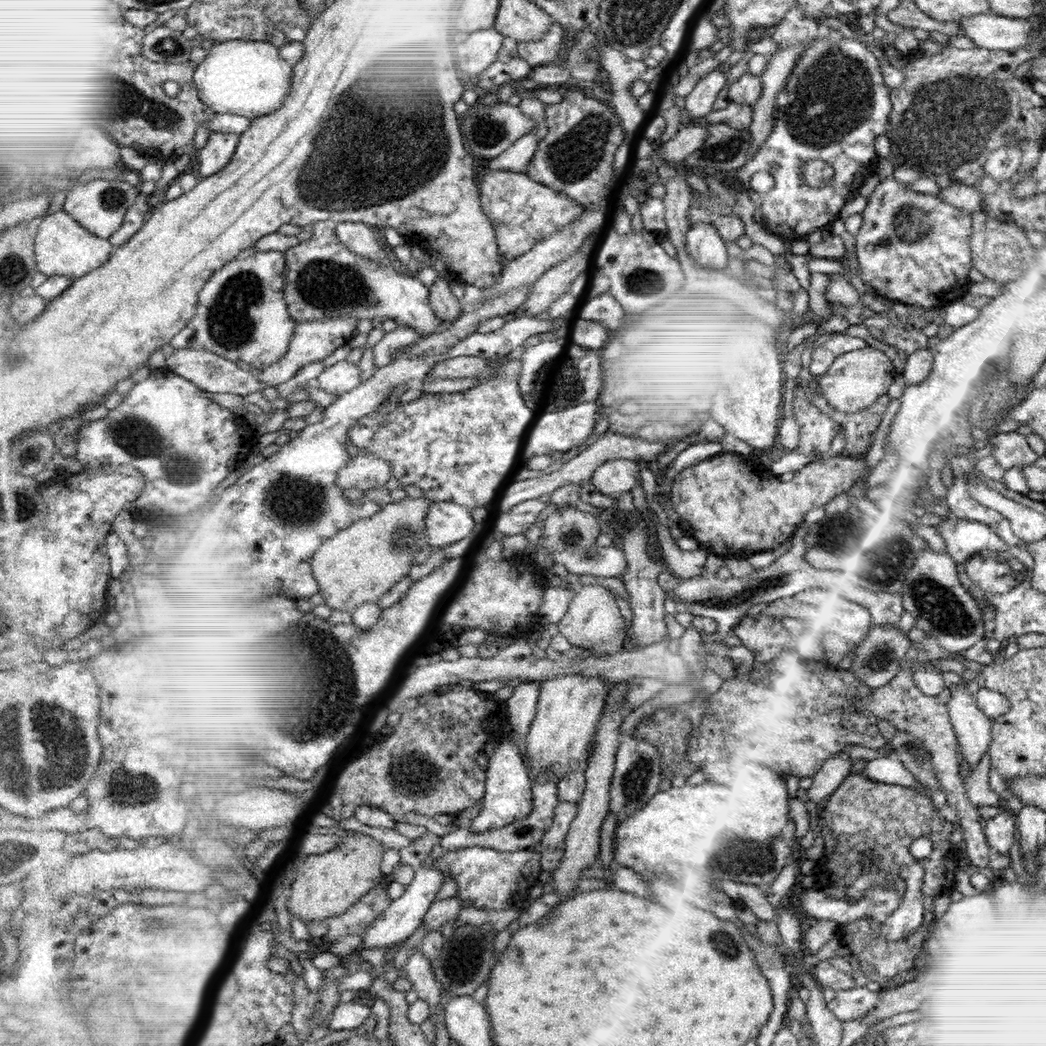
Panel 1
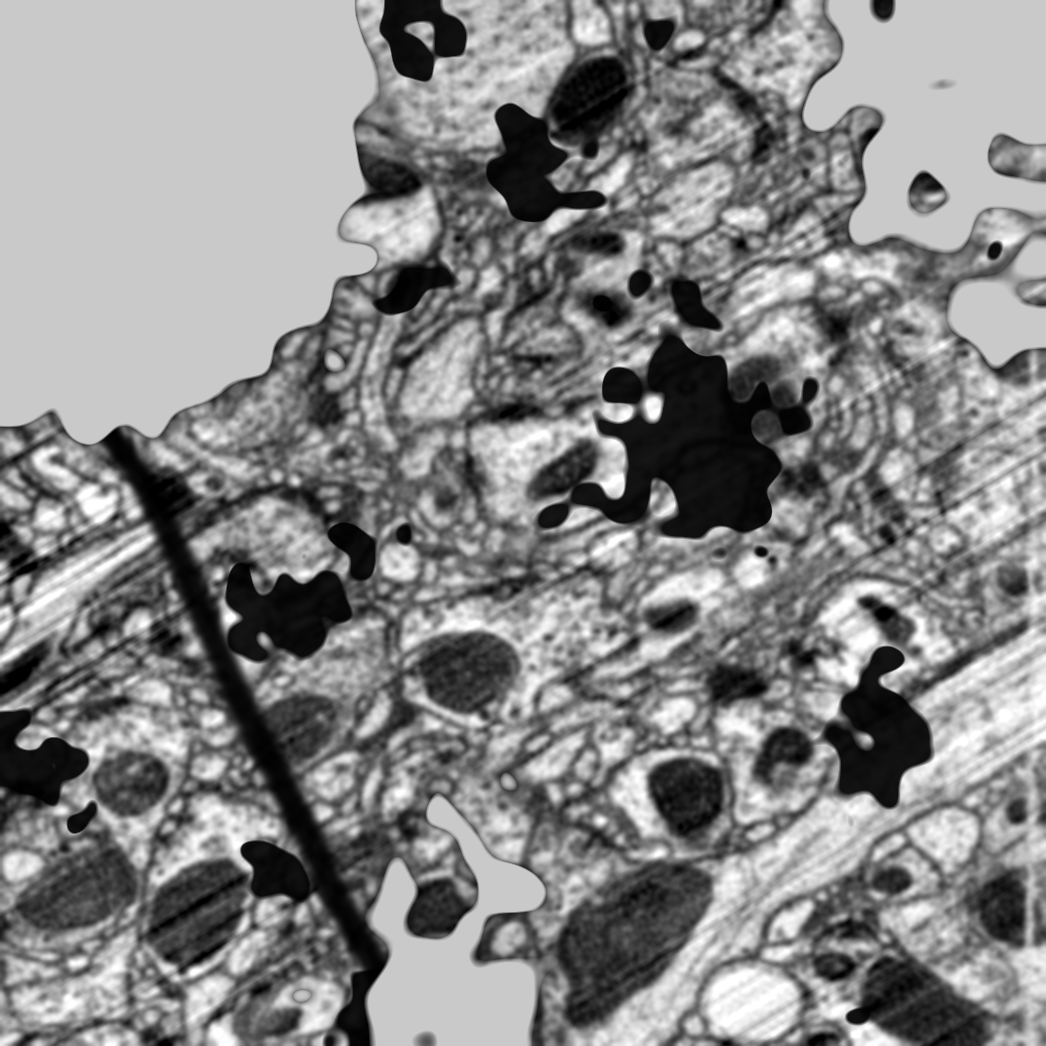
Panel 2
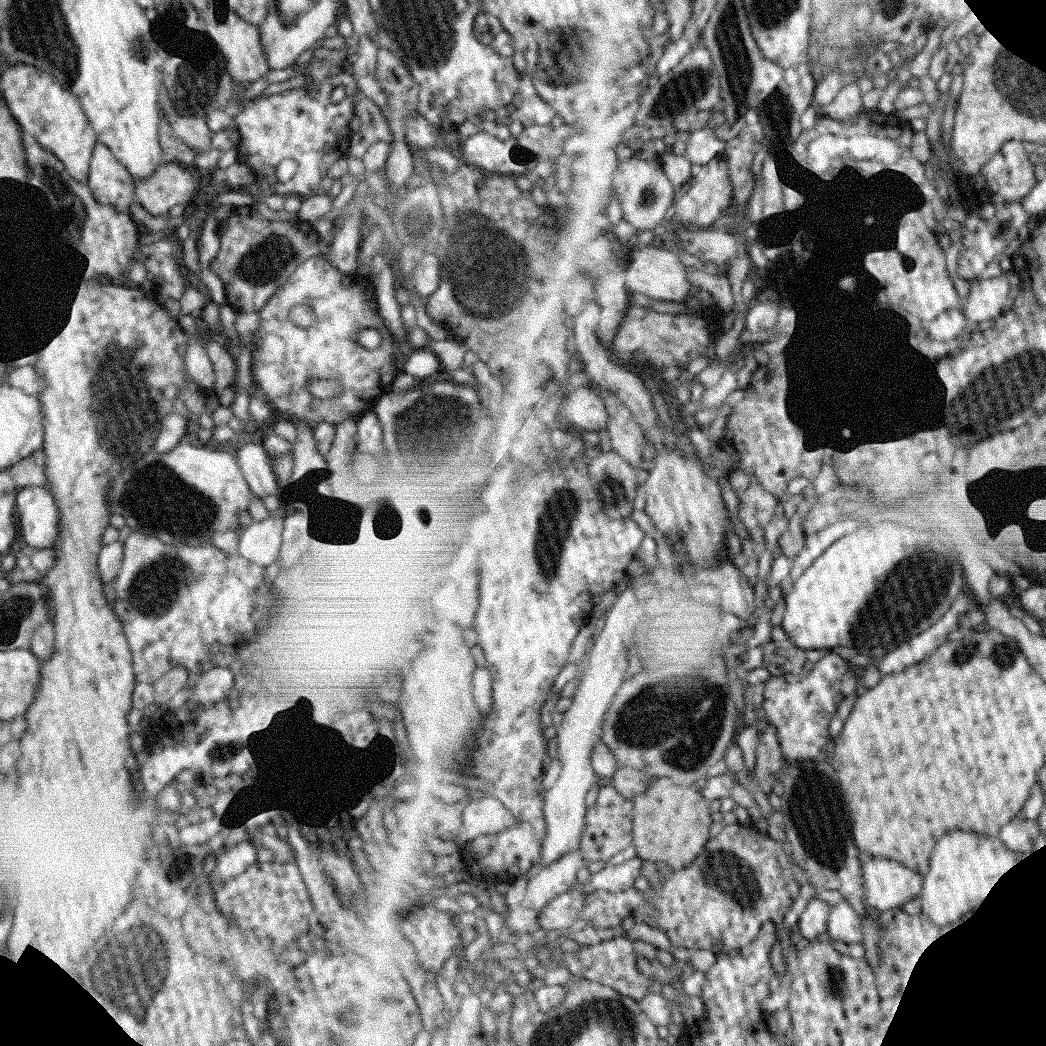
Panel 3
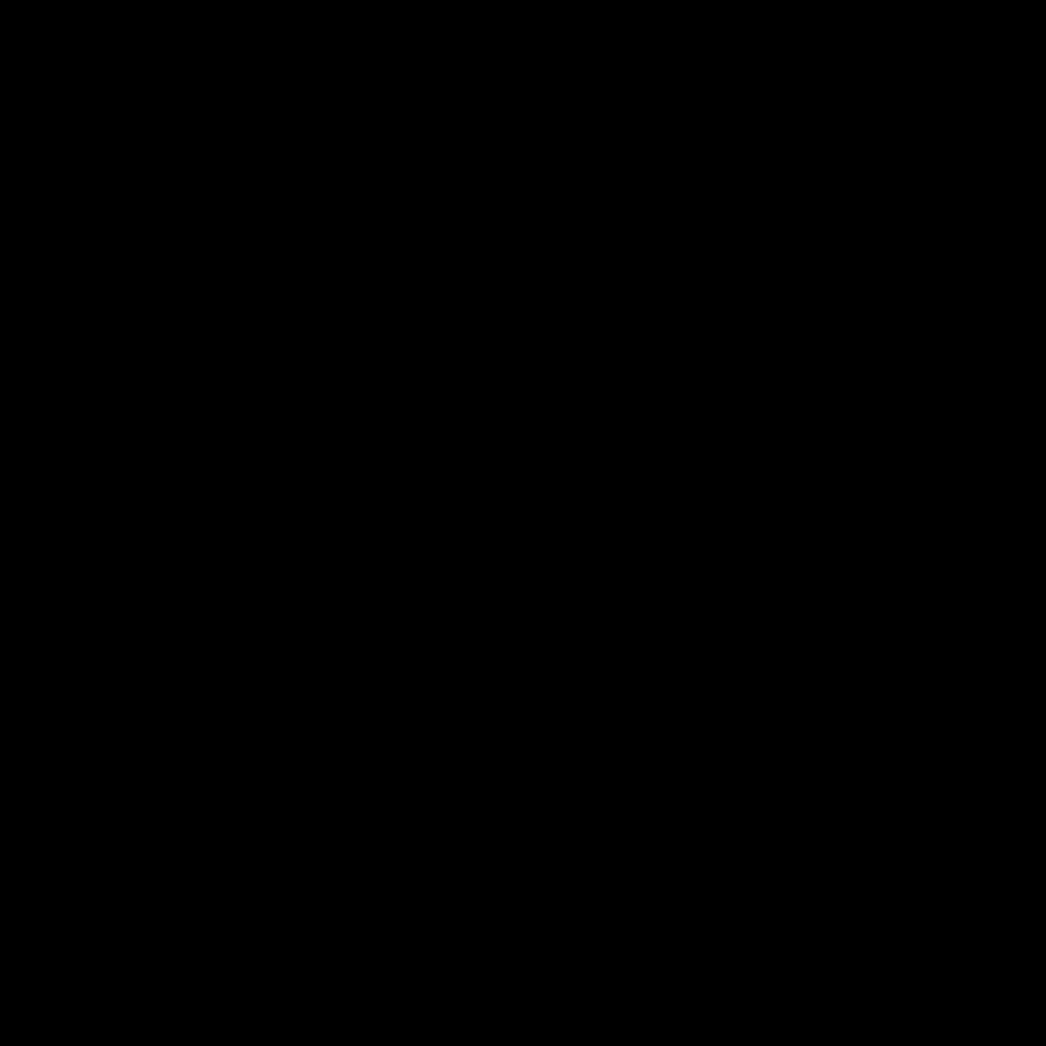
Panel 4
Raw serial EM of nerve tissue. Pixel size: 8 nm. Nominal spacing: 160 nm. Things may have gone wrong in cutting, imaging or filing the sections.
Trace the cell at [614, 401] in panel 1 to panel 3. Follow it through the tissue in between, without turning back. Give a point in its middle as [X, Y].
[492, 298]

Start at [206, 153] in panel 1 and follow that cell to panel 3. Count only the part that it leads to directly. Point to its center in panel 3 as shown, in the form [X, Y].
[37, 509]

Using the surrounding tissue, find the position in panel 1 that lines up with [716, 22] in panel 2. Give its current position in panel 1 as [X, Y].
[345, 1039]

